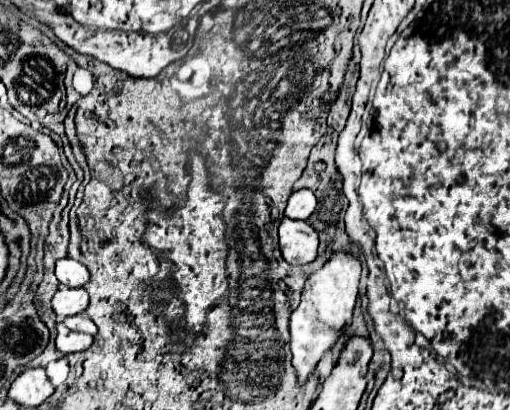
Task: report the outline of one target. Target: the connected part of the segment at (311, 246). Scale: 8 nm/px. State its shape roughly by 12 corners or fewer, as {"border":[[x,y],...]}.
{"border":[[283,218],[279,248],[289,264],[317,258],[319,238],[305,220]]}

